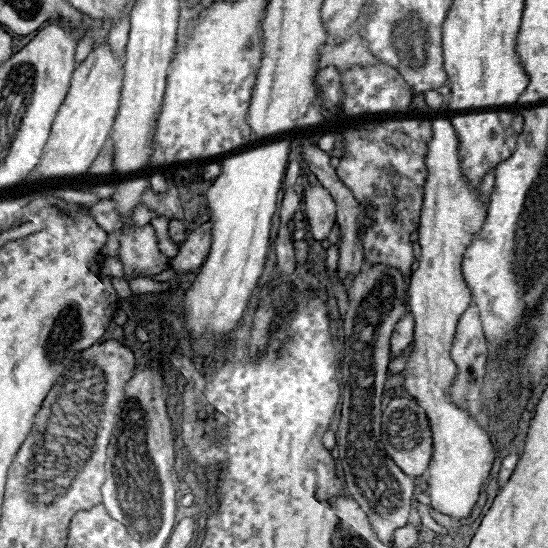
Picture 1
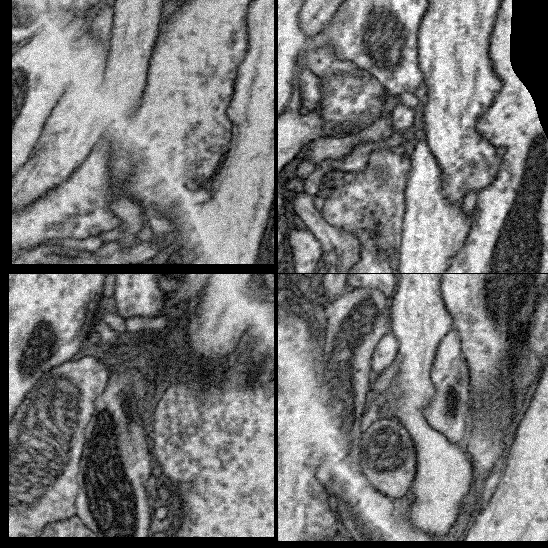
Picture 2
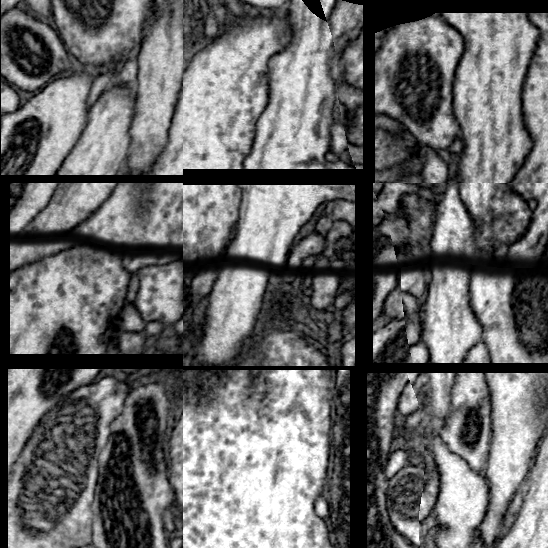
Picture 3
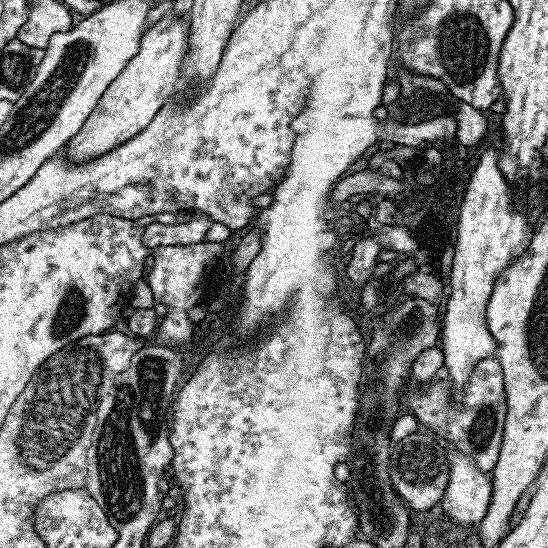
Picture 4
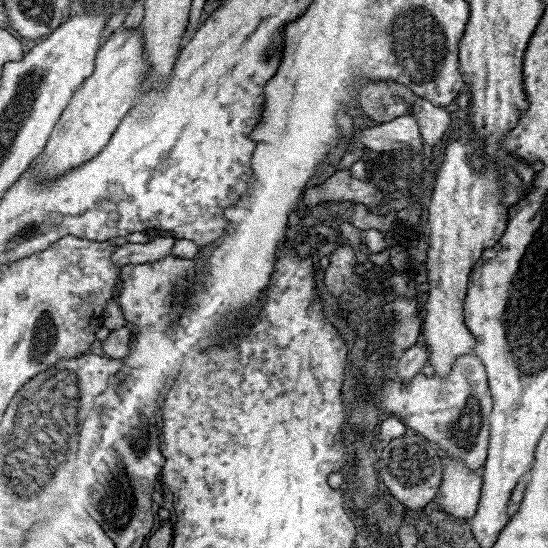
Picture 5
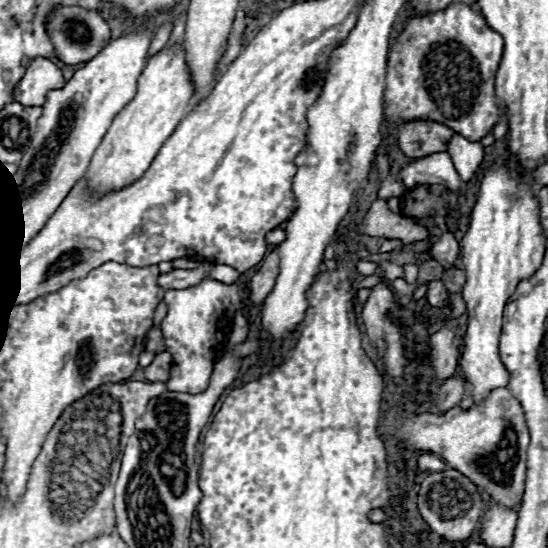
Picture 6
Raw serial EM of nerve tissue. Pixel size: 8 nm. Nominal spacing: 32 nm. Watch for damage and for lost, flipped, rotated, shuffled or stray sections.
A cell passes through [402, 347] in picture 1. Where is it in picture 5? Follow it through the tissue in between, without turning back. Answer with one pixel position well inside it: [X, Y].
[414, 360]

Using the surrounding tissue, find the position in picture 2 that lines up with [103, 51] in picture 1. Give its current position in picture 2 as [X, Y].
[82, 48]

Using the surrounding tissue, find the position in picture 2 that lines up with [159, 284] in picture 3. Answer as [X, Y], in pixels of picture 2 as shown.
[136, 282]

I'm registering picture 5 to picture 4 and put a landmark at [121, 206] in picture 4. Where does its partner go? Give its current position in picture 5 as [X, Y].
[86, 229]

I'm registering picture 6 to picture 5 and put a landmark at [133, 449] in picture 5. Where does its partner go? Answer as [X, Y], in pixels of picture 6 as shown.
[172, 486]

